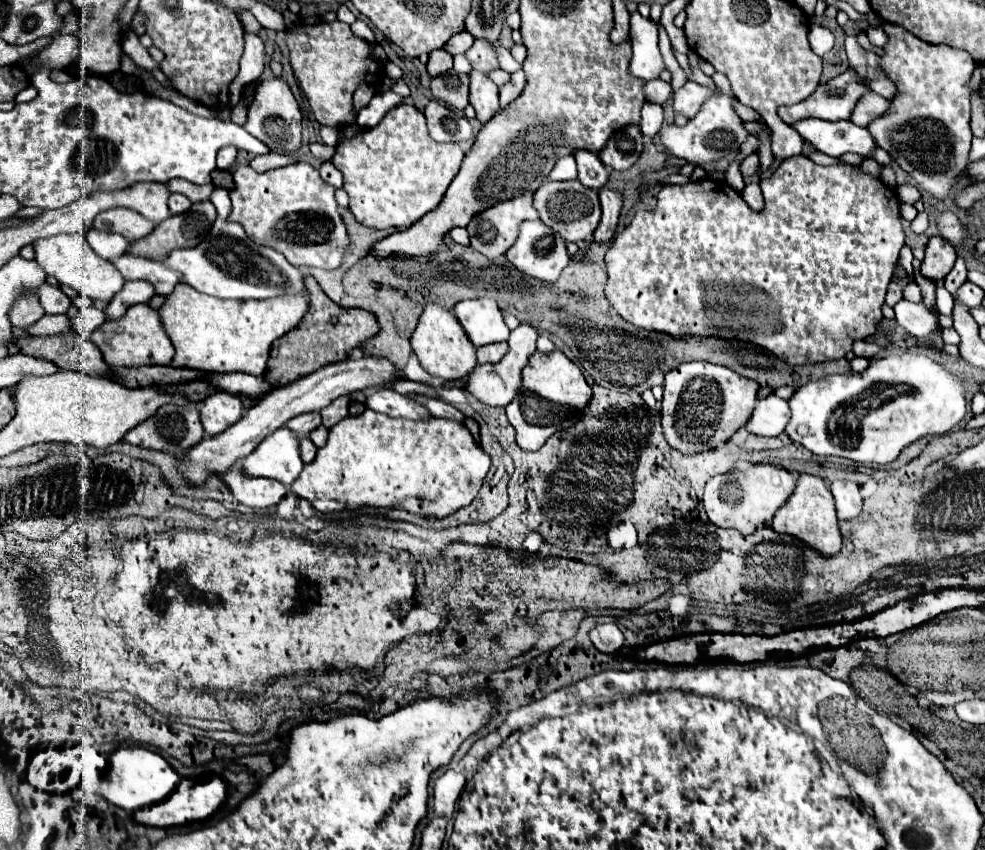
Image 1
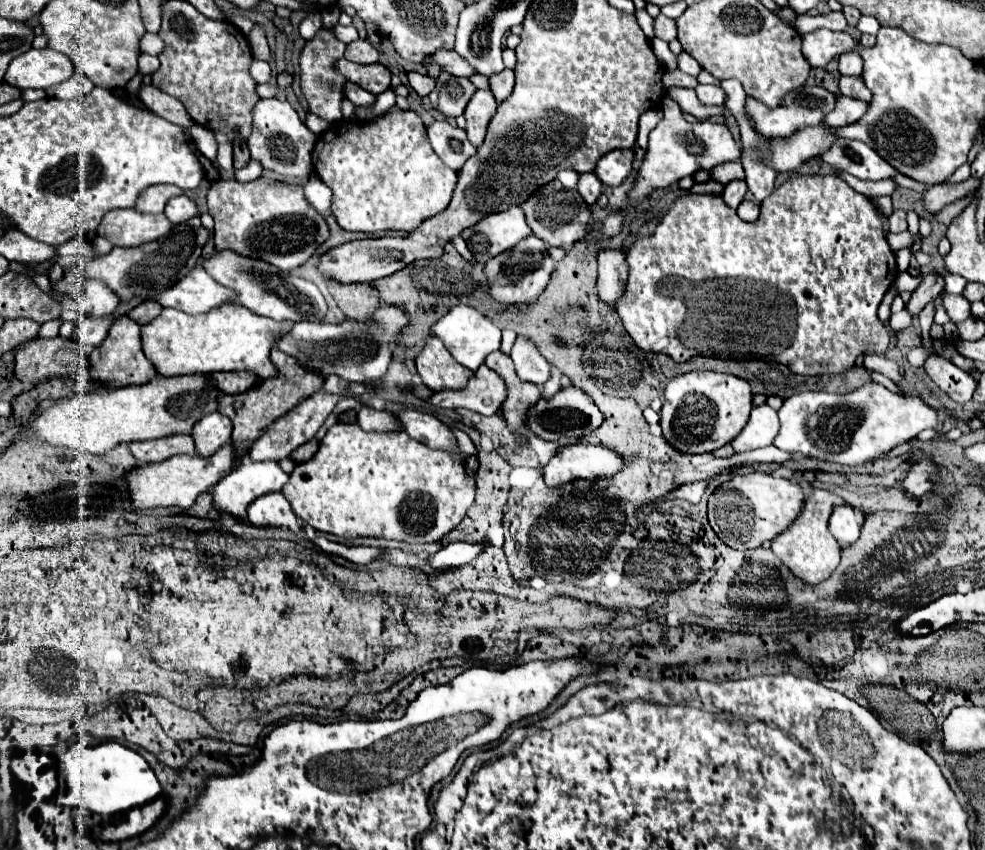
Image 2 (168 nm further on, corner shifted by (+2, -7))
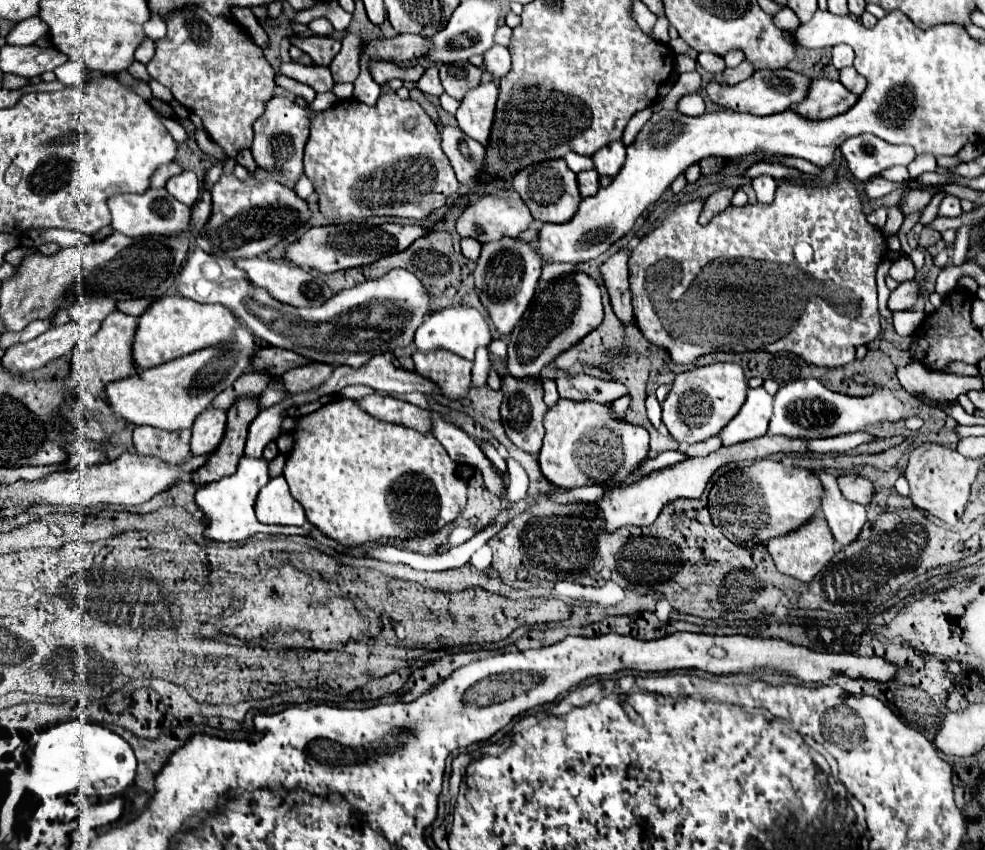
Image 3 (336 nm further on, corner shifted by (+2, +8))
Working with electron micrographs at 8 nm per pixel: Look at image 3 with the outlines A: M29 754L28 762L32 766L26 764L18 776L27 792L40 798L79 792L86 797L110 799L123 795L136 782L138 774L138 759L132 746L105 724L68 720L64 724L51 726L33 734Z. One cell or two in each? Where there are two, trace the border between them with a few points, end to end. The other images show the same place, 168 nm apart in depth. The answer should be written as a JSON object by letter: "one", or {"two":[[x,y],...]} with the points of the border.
{"A":"one"}

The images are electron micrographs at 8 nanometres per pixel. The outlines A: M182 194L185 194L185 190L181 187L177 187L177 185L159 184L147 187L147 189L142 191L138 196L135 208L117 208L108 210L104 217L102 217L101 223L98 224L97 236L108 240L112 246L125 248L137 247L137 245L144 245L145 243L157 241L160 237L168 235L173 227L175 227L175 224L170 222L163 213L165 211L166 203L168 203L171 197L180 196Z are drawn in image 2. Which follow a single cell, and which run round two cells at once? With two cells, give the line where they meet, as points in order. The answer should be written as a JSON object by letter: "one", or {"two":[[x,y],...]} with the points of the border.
{"A":{"two":[[134,208],[141,212],[162,213]]}}

